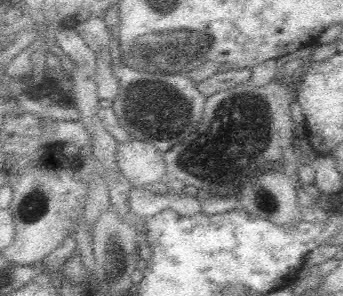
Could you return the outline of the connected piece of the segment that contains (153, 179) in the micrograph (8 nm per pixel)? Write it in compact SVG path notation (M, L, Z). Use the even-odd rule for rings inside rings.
M130 137L127 141L118 142L116 162L118 162L121 177L128 180L132 187L142 188L147 187L149 184L153 185L160 181L160 179L167 179L165 161L162 155L163 154L158 151L158 148L156 148L154 144Z

